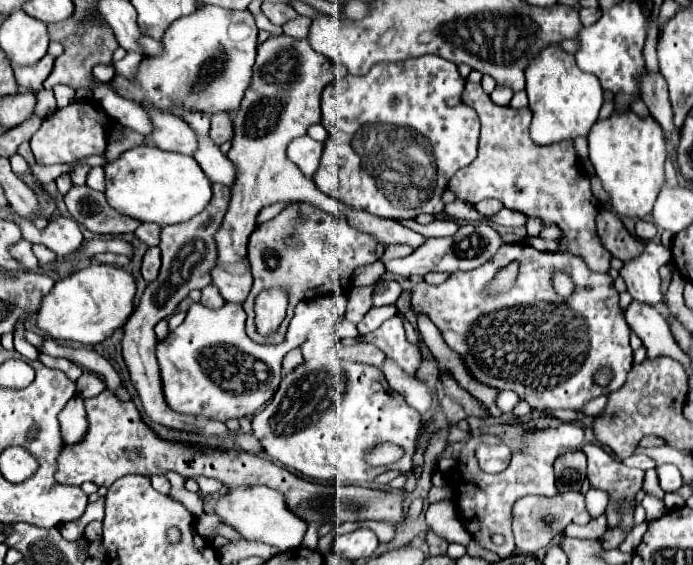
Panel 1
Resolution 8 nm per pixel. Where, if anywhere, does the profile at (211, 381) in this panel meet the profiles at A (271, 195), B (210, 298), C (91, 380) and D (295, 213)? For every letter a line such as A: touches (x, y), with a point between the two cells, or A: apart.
A: touches (234, 302)
B: touches (211, 308)
C: apart
D: touches (265, 343)

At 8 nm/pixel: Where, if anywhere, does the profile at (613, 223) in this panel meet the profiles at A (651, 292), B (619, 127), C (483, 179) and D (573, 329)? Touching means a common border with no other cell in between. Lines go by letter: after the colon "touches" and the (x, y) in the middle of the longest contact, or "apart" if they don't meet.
A: touches (636, 256)
B: touches (616, 213)
C: touches (599, 235)
D: apart

